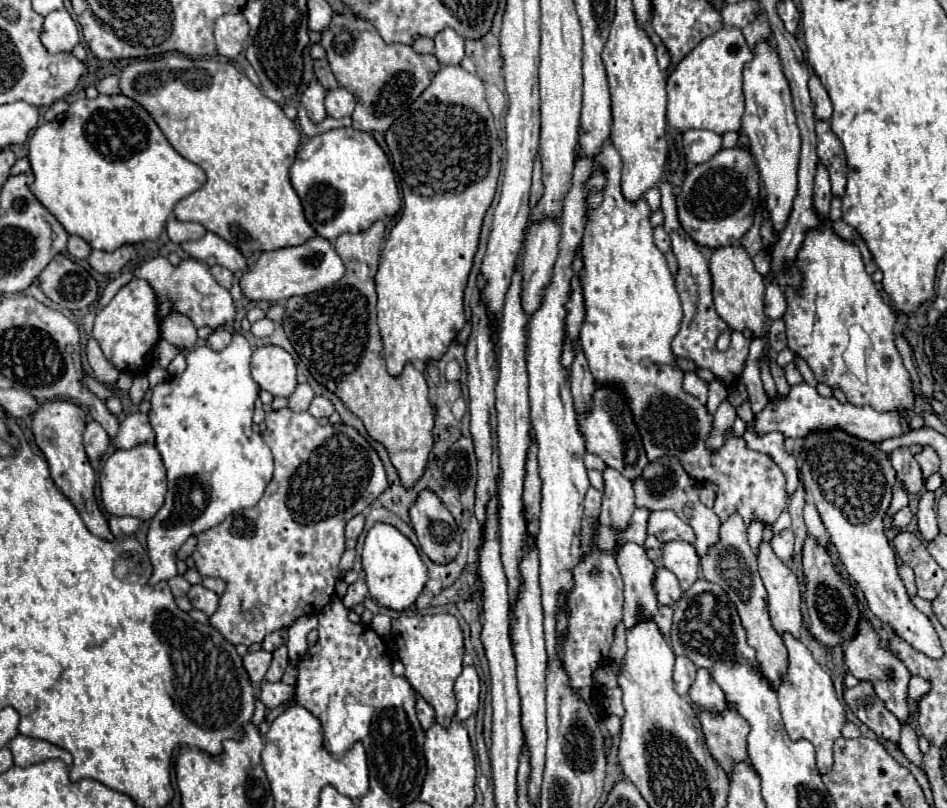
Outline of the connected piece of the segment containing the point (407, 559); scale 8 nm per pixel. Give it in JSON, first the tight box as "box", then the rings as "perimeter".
{"box":[363,524,429,612],"perimeter":[[[375,524],[367,532],[365,546],[363,546],[363,570],[367,576],[365,580],[371,598],[375,598],[381,606],[399,612],[415,604],[415,600],[425,588],[425,582],[429,580],[427,568],[421,562],[417,548],[409,542],[407,536],[403,536],[397,528],[389,524]]]}

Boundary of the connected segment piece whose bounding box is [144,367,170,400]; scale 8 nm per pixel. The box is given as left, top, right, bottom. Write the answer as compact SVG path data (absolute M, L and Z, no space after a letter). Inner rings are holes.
M153 367L149 374L147 375L149 379L149 390L144 396L144 400L150 400L152 395L152 389L159 383L162 383L170 379L170 375L167 373L166 369Z

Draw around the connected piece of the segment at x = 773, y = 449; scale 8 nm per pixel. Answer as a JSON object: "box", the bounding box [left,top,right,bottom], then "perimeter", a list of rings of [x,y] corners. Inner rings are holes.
{"box":[743,430,797,494],"perimeter":[[[747,430],[743,438],[749,448],[769,454],[781,466],[787,478],[787,492],[793,494],[793,490],[797,488],[797,464],[795,464],[795,458],[785,450],[783,434],[769,432],[765,436],[757,437]]]}

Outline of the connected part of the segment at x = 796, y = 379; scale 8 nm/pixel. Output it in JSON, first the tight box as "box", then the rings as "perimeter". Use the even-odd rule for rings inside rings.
{"box":[783,362,803,386],"perimeter":[[[794,362],[788,364],[783,369],[784,369],[786,380],[790,386],[794,386],[796,384],[803,382],[803,378]]]}

